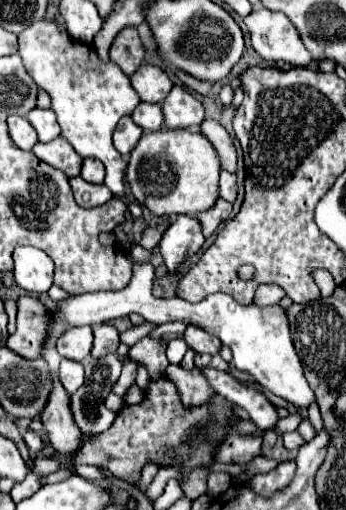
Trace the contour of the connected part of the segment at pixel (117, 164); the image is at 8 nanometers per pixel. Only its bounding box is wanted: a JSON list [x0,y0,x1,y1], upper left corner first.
[19,18,141,196]

